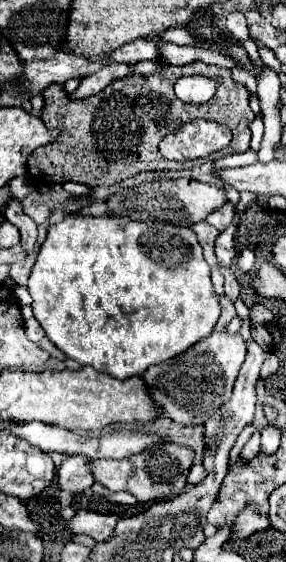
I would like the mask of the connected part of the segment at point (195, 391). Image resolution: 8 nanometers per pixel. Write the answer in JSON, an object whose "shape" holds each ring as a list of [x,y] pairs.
{"shape":[[[212,332],[207,338],[191,346],[187,352],[151,366],[143,380],[151,388],[151,396],[163,408],[163,412],[177,424],[197,426],[209,418],[209,408],[219,408],[229,400],[237,372],[245,360],[245,340],[241,334]]]}

